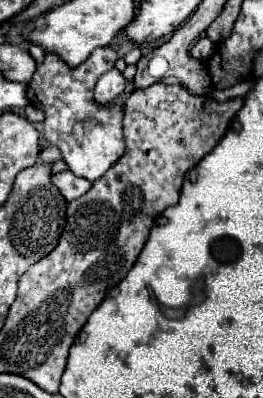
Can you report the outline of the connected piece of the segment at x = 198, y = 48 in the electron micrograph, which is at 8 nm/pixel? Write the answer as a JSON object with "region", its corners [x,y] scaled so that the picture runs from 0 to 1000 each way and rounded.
{"region":[[[779,88],[779,93],[764,93],[764,98],[734,113],[726,138],[734,138],[741,148],[757,148],[757,153],[779,153],[779,148],[795,148],[795,138],[810,138],[810,128],[817,128],[817,108]]]}

